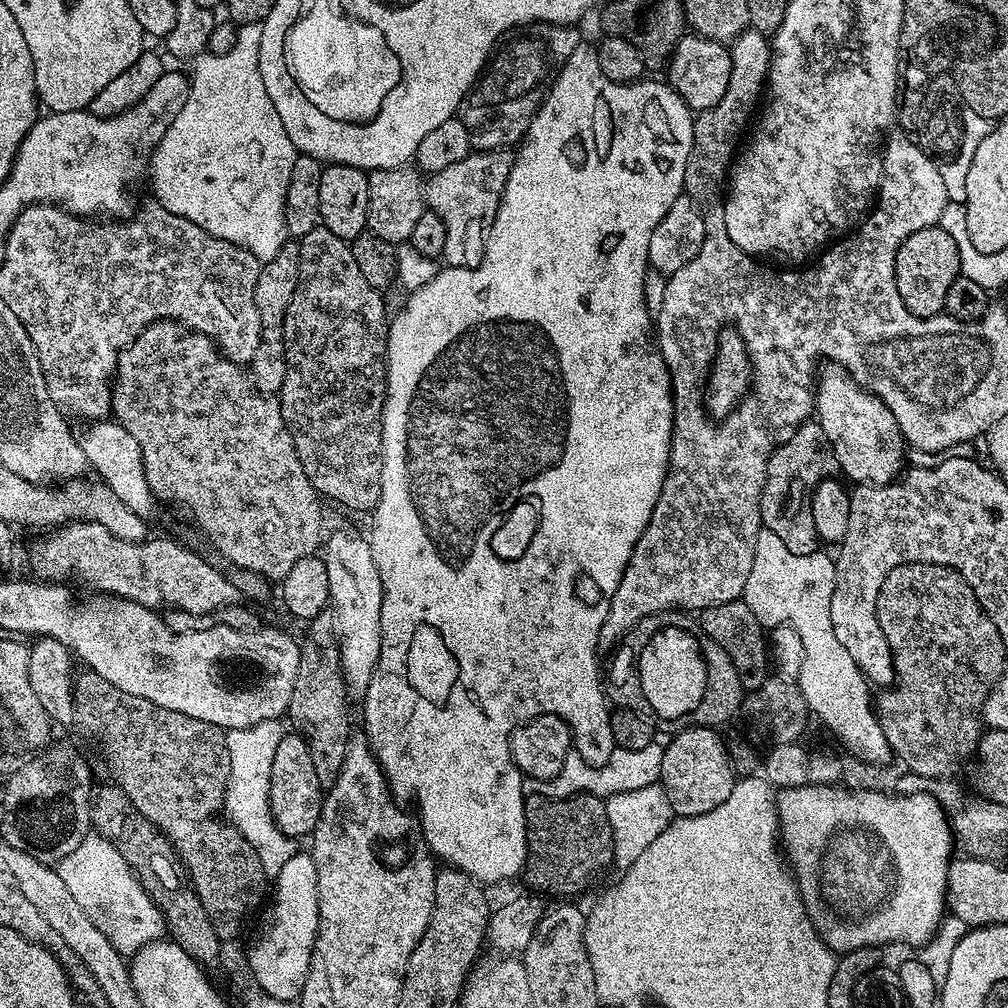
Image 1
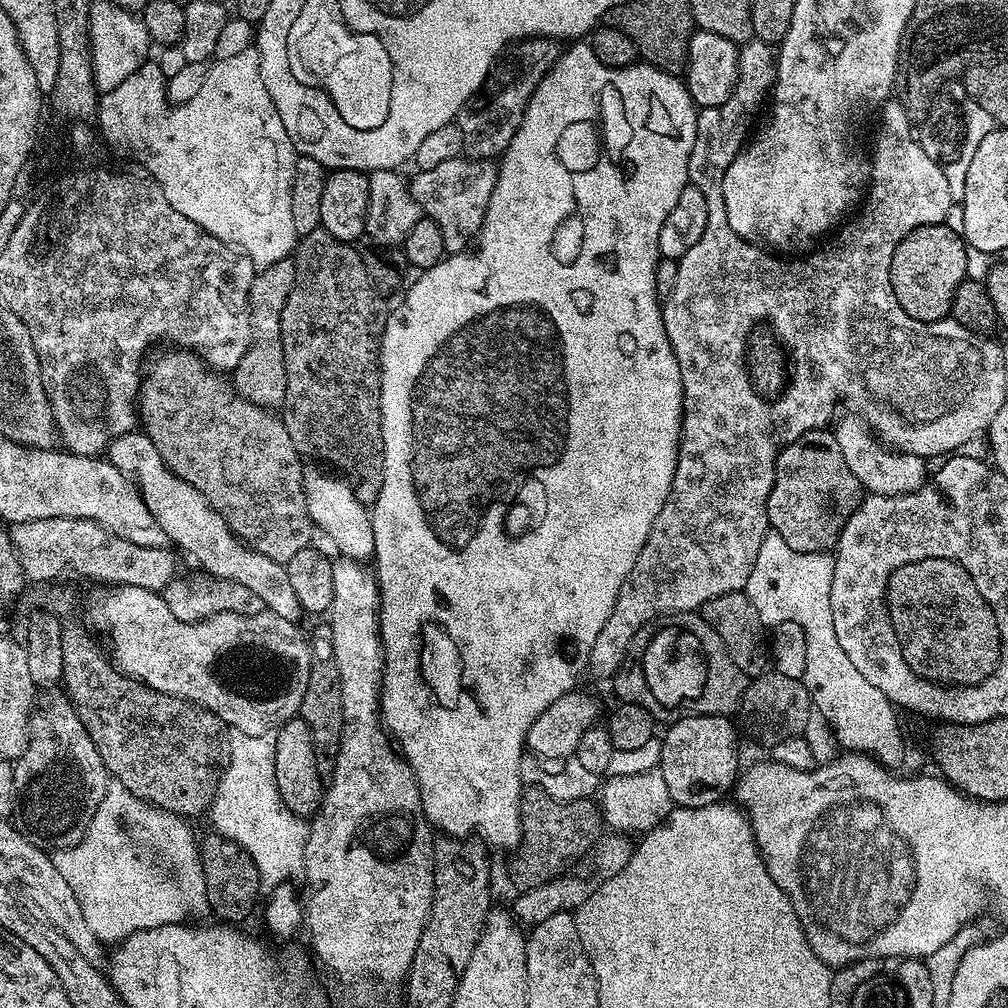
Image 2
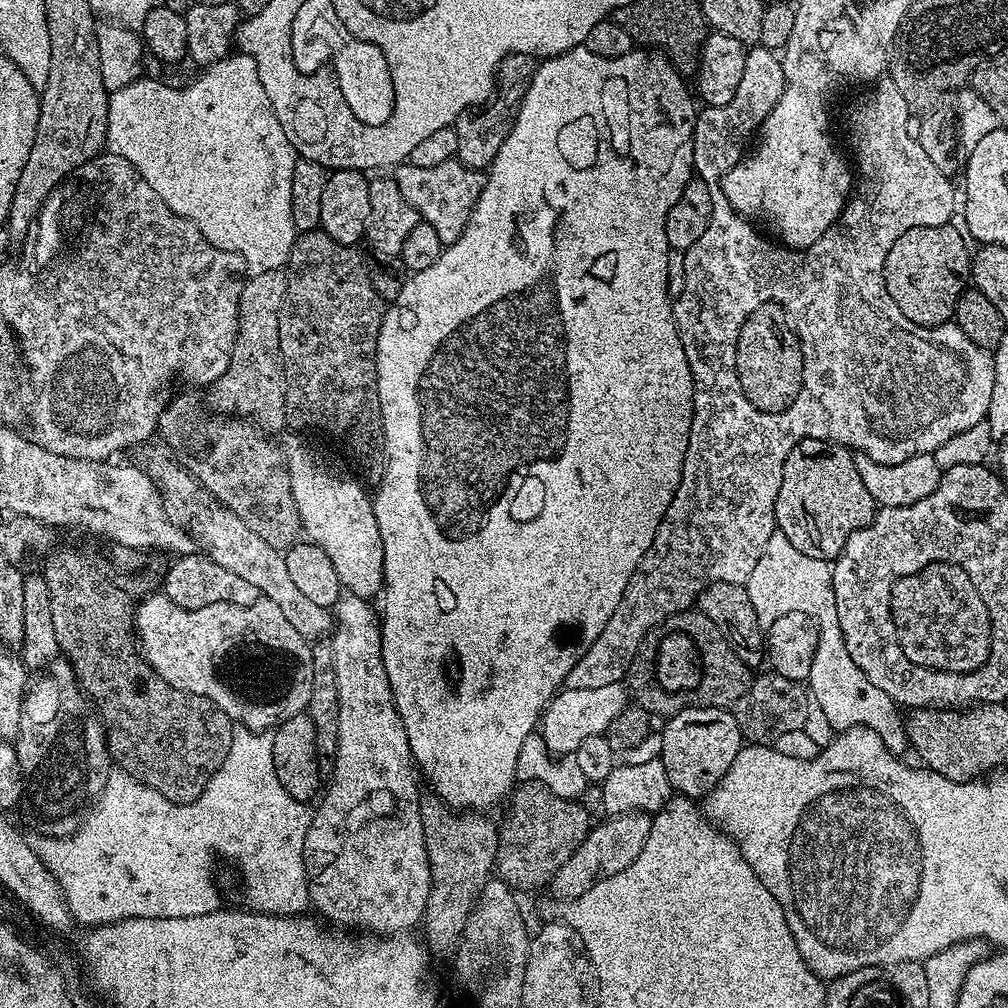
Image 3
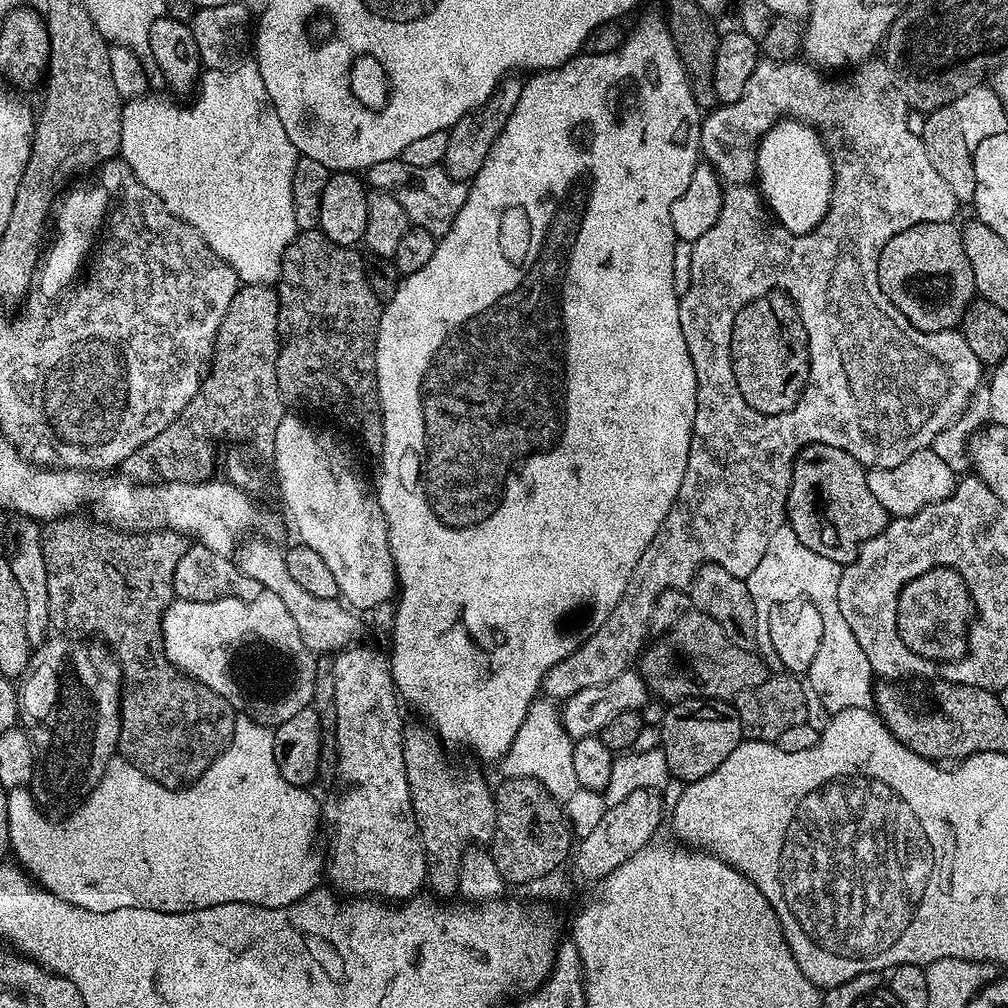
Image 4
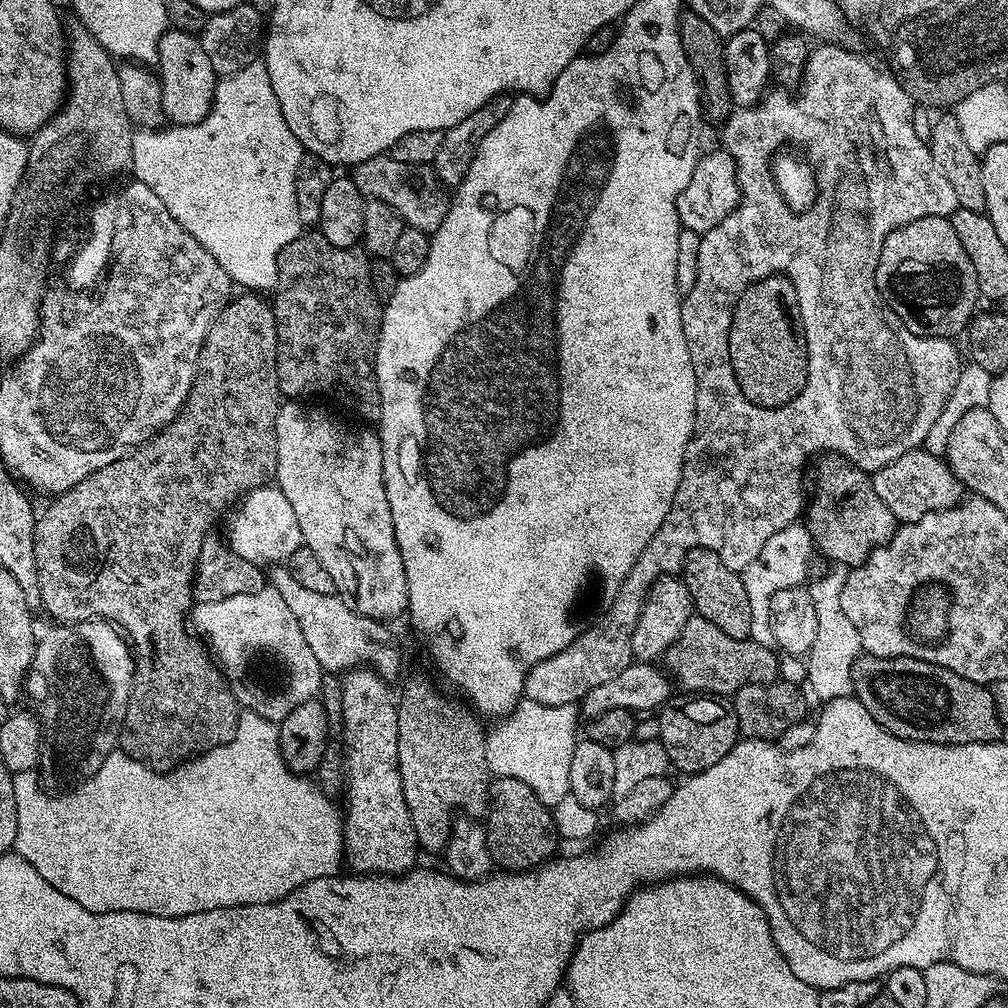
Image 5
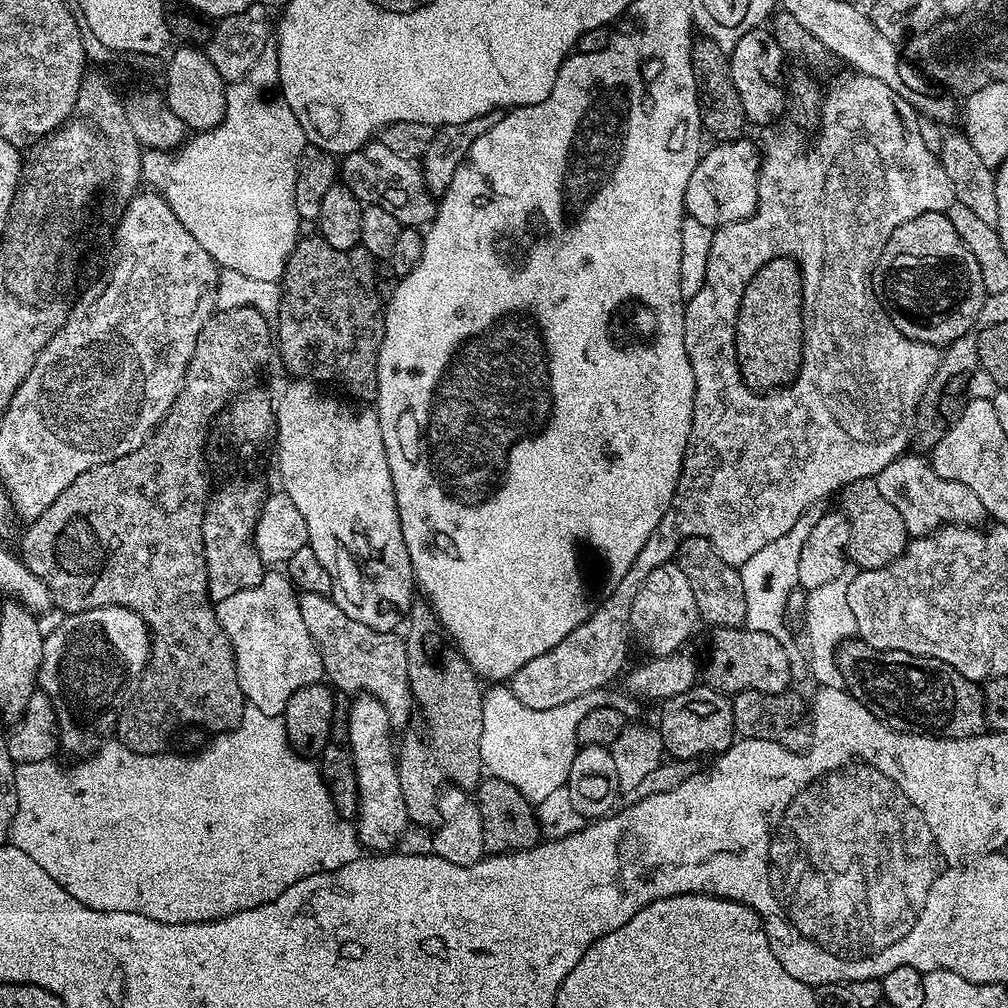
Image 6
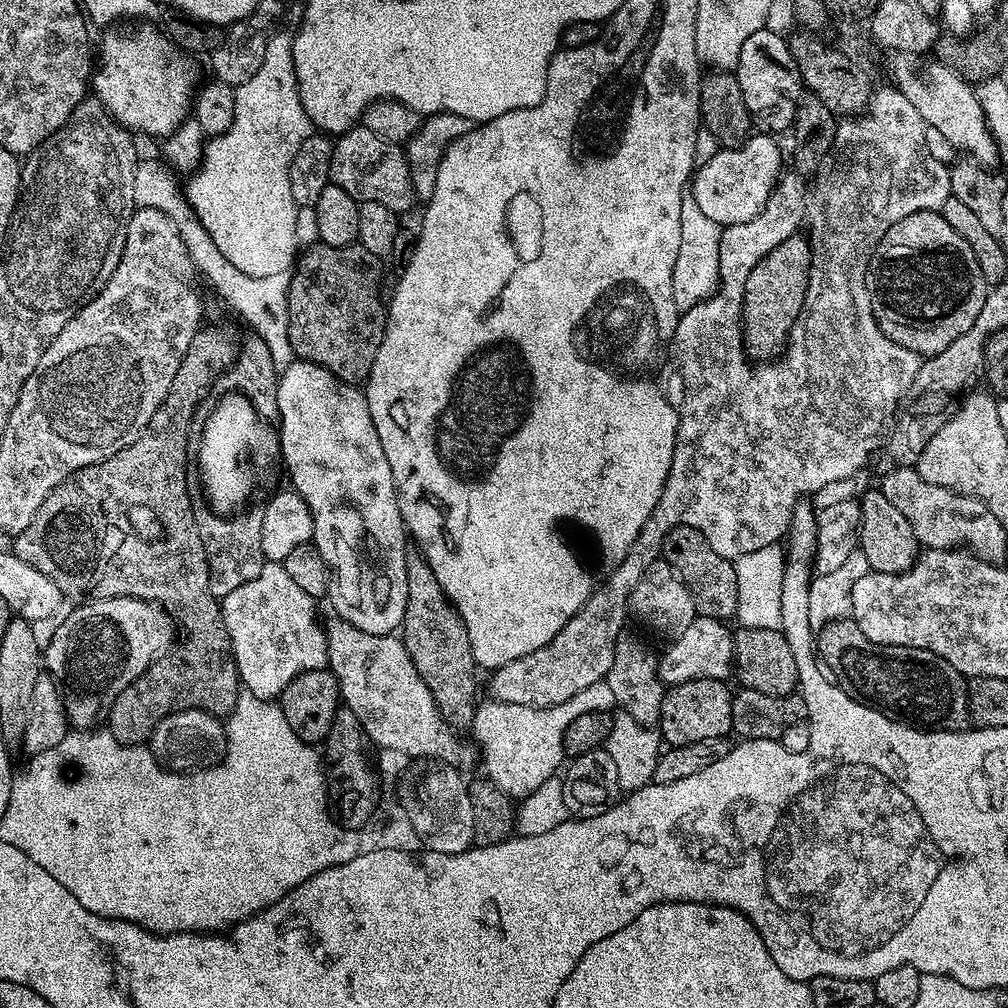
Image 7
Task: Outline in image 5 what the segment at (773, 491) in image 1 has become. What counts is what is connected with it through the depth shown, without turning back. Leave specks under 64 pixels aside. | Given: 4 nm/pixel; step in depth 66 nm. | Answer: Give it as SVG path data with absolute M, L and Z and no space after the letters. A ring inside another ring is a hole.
M831 454L825 455L820 464L820 473L816 476L816 493L811 493L810 499L806 504L806 523L808 532L812 535L813 545L818 546L829 556L836 560L840 566L859 566L870 555L875 548L880 548L883 544L896 533L898 522L890 510L886 510L886 502L874 494L871 475L860 471L859 468L841 460L839 456Z

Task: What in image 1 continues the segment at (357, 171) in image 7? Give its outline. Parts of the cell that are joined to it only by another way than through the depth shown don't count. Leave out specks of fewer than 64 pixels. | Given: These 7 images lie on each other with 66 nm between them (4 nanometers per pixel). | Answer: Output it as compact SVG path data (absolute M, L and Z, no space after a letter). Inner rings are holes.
M495 148L489 152L473 150L462 162L454 162L446 166L446 170L438 170L427 177L424 185L424 203L446 226L446 250L442 257L443 263L450 268L462 268L469 263L468 239L472 236L472 228L487 229L500 205L502 194L506 190L506 178L510 178L513 153L508 148Z

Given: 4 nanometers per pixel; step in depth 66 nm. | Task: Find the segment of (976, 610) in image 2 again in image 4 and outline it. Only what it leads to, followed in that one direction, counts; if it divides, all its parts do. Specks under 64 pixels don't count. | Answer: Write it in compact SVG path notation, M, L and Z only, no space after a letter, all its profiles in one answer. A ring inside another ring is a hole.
M932 572L932 576L924 576L924 580L916 580L916 584L908 584L908 592L901 590L896 607L896 625L902 642L916 653L924 652L925 656L960 656L960 648L964 648L964 616L968 616L968 592L964 592L965 583L956 580L952 572Z

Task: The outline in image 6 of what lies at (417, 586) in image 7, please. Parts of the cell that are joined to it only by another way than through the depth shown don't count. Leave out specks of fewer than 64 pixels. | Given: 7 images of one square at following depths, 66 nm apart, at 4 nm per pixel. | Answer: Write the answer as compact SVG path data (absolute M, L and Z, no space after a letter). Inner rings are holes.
M413 603L408 609L406 628L407 624L408 633L404 632L402 637L409 662L409 689L418 714L420 710L424 719L424 729L408 732L401 744L399 741L396 769L409 821L415 825L437 819L436 800L445 786L472 790L480 783L484 692L466 658L446 639L431 604Z

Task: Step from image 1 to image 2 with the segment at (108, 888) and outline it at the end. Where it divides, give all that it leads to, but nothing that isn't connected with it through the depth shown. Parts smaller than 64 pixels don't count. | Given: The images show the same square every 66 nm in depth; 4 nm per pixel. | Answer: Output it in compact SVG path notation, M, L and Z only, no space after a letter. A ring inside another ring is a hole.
M115 782L109 783L106 794L86 830L86 834L74 846L59 849L52 856L54 866L58 866L58 874L66 878L70 886L122 886L126 888L126 900L122 906L116 906L116 912L110 920L104 920L94 934L105 946L115 946L130 934L161 928L167 924L185 923L195 912L209 911L204 867L200 861L198 836L192 833L187 819L176 816L161 808L147 804L142 798L130 794L126 786Z

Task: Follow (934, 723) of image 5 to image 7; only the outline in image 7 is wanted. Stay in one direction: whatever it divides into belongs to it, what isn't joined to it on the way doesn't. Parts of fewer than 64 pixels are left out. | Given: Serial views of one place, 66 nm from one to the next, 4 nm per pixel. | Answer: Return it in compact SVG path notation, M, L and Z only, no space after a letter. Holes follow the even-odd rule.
M847 618L835 620L819 629L818 656L823 667L831 673L846 695L877 708L880 712L891 716L893 720L938 732L967 732L972 724L968 680L958 670L954 670L954 666L950 666L946 658L938 658L938 654L930 650L875 644L870 642L870 638L866 638L866 634L862 634L855 620Z

